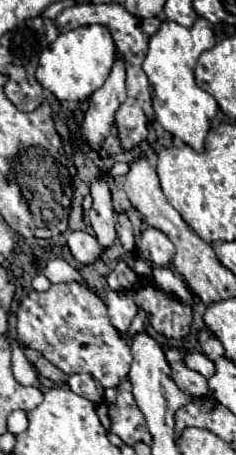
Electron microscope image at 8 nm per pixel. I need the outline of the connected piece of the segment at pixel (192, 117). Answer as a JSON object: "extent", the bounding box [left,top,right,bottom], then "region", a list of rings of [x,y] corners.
{"extent":[144,17,218,151],"region":[[[198,17],[194,27],[182,27],[174,21],[164,21],[160,29],[150,37],[150,49],[144,59],[144,73],[154,89],[154,111],[158,123],[174,137],[188,143],[194,151],[204,151],[204,139],[210,131],[210,123],[216,117],[218,103],[212,95],[202,91],[194,81],[194,67],[202,51],[214,47],[214,33],[206,19]]]}

